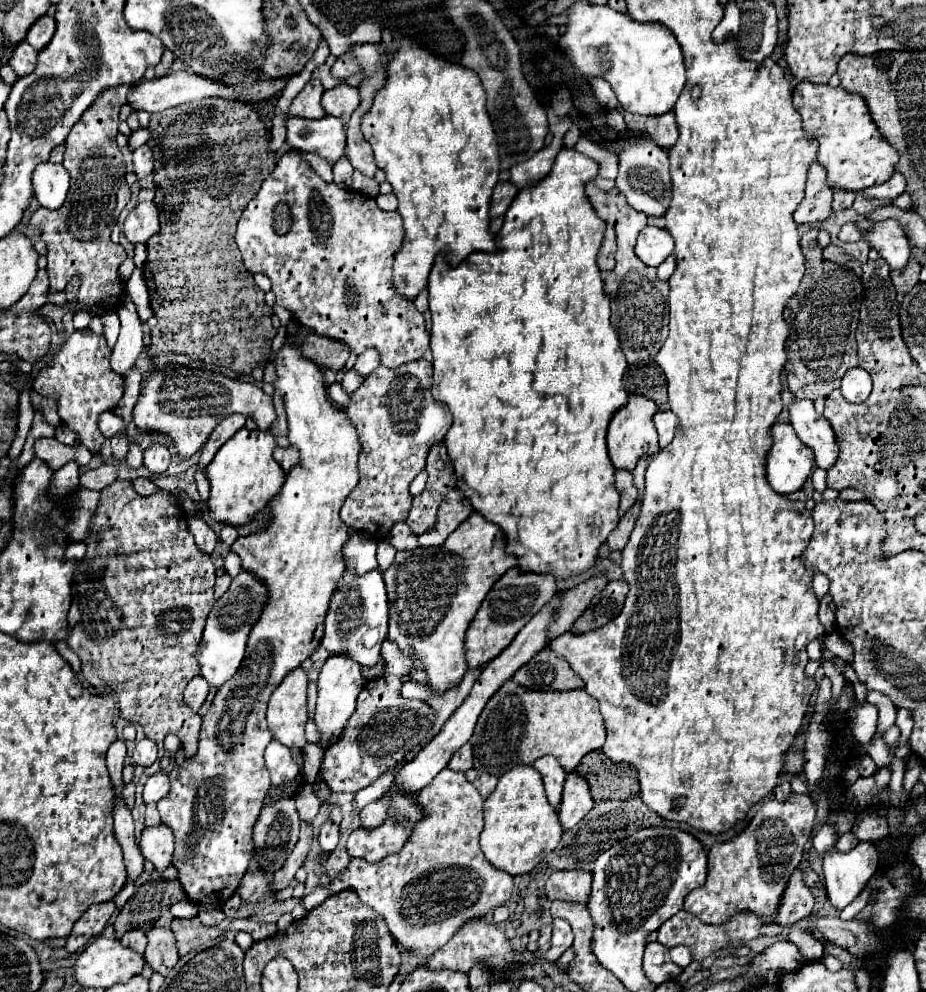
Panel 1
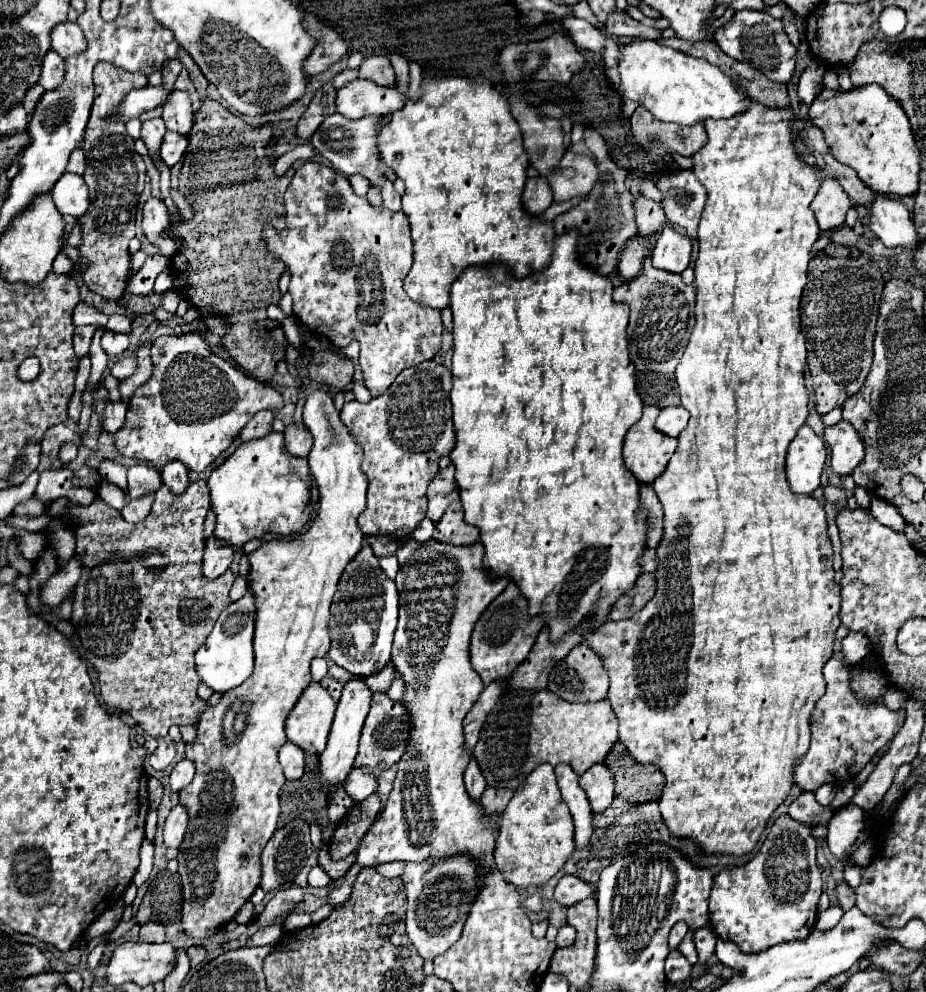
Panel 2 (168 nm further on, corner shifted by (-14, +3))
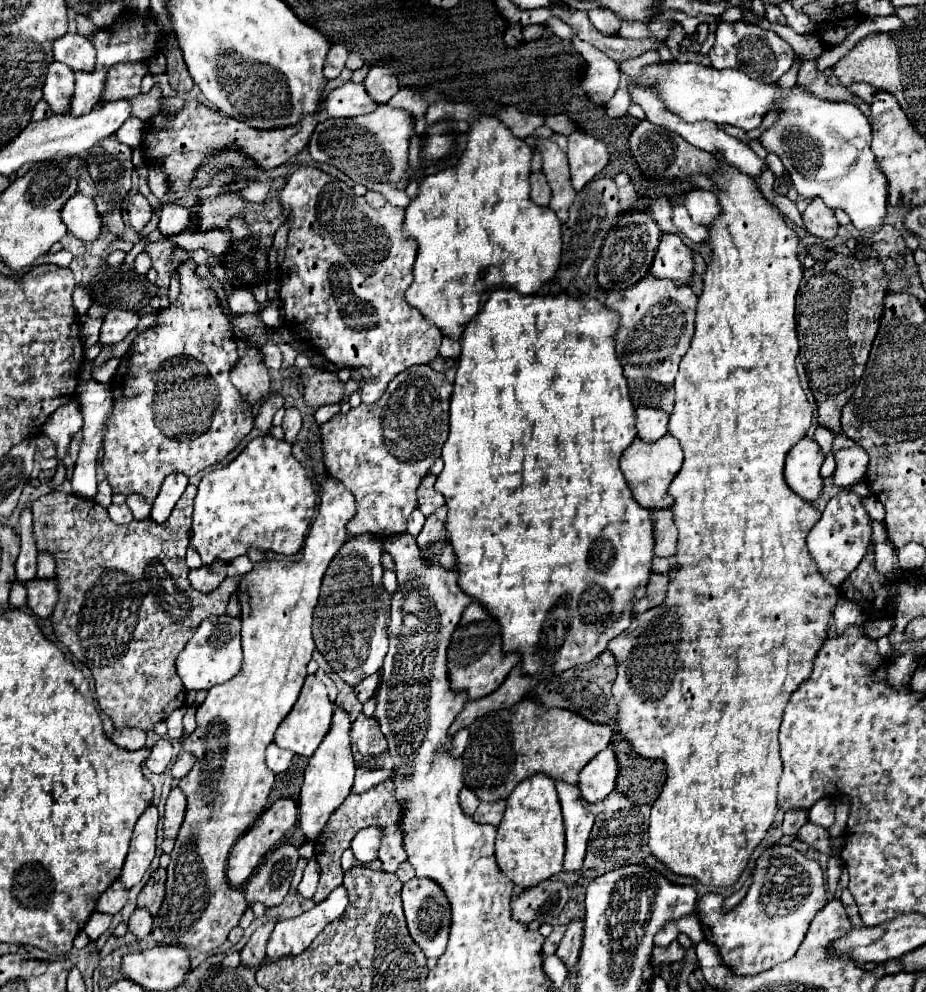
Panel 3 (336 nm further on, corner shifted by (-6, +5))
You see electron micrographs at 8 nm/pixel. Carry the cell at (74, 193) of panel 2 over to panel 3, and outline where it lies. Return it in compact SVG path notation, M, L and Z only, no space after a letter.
M81 192L67 200L67 204L61 210L61 218L67 230L83 242L93 242L103 232L103 220L97 212L93 198L83 196Z

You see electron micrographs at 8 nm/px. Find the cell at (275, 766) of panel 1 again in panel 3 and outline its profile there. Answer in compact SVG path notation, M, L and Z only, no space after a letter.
M269 744L269 748L267 748L267 766L269 766L275 774L285 772L285 770L289 768L291 760L293 760L293 754L291 754L289 750L279 748L277 744Z

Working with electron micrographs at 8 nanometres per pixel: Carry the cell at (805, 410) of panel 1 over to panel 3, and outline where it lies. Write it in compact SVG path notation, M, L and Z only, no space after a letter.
M835 434L831 450L833 450L835 462L837 462L833 482L839 488L849 488L853 484L865 482L869 456L863 448L859 448L859 444L855 444L853 440L849 440L843 434Z

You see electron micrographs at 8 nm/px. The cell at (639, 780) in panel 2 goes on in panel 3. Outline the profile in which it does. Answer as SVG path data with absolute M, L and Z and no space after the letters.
M627 740L613 742L619 760L617 790L635 804L653 804L667 780L661 760L647 760L635 754Z

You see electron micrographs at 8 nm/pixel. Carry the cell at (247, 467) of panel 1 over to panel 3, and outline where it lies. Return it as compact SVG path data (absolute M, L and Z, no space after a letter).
M263 434L253 438L245 450L225 468L207 472L199 484L199 492L195 496L195 508L193 508L193 548L199 552L203 564L211 566L215 562L229 564L233 558L247 554L251 548L257 548L261 552L277 552L277 554L297 554L307 528L311 524L311 518L315 514L317 506L317 494L313 480L309 478L303 464L291 454L291 444L273 438L271 434Z

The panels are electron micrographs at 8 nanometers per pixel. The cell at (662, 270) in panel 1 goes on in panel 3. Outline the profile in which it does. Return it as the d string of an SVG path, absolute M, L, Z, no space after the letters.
M693 190L685 194L685 208L689 210L695 224L709 228L719 214L723 214L717 194L707 190Z

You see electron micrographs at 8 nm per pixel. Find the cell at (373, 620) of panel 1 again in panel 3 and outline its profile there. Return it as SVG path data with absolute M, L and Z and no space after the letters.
M363 534L363 536L351 536L341 550L331 560L321 586L319 604L313 614L313 640L321 656L327 660L327 664L333 668L337 676L341 676L349 686L357 686L367 676L381 670L385 654L387 654L387 624L389 624L389 606L391 596L383 588L383 582L377 584L375 576L381 566L381 552L383 544L377 536Z

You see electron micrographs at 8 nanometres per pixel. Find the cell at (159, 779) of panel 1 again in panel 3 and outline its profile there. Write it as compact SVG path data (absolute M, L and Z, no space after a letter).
M179 752L179 756L177 756L177 760L175 760L175 764L173 764L173 768L171 768L171 772L173 772L173 778L175 780L179 780L179 778L183 778L191 768L193 768L193 764L195 764L195 756L191 756L189 752Z

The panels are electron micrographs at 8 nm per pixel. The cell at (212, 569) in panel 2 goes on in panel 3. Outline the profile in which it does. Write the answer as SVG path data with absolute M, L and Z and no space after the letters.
M215 562L213 566L201 566L189 572L189 582L199 592L213 592L227 576L227 564Z

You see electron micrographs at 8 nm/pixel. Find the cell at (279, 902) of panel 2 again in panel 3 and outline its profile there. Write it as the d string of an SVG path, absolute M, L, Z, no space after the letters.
M269 920L261 928L257 928L257 932L249 938L245 948L241 950L241 964L239 966L255 968L255 966L259 966L263 962L263 958L265 958L265 944L267 944L267 938L269 938L273 926L275 926L275 922Z

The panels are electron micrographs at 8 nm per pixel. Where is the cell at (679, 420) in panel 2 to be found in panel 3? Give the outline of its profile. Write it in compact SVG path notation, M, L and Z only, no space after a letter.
M637 408L635 410L635 424L637 424L637 436L643 442L655 442L667 434L667 422L669 416L663 410L655 408Z

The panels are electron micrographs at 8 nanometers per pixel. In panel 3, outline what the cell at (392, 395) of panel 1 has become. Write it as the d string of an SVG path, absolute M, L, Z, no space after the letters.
M423 364L423 366L413 366L413 368L407 368L405 372L397 374L397 376L391 380L391 384L389 384L387 392L383 394L383 398L377 400L375 404L371 404L371 406L361 404L361 406L357 406L357 408L351 408L347 414L339 412L339 414L335 414L329 422L325 422L325 424L319 428L319 434L321 434L321 450L323 450L323 462L325 462L325 468L327 468L329 476L331 476L331 478L339 478L339 482L355 496L357 512L355 512L355 516L347 522L347 532L349 532L351 536L357 536L357 534L365 534L365 532L367 532L367 534L373 534L373 536L379 536L379 538L389 538L389 536L395 536L395 534L401 534L401 532L407 530L407 518L409 518L409 514L417 508L417 496L415 496L415 492L417 492L417 488L419 488L419 482L421 482L423 476L429 472L429 468L433 466L433 462L441 456L441 448L443 448L443 444L445 444L445 440L447 440L447 434L449 434L449 398L451 398L451 392L453 392L453 384L445 378L443 372L435 372L431 366L425 366L425 364Z

